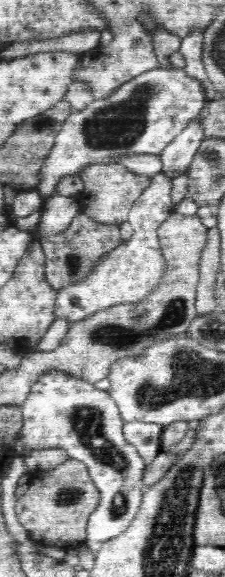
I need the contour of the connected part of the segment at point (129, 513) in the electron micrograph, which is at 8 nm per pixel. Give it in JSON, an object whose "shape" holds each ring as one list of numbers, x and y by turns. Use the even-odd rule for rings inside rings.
{"shape":[[52,368,32,386,21,408,24,452,64,449,68,457,86,466,92,482,100,491,100,502,88,516,84,543,95,548,122,534,142,504,142,474,148,463,132,444,126,443,123,420,110,394]]}

